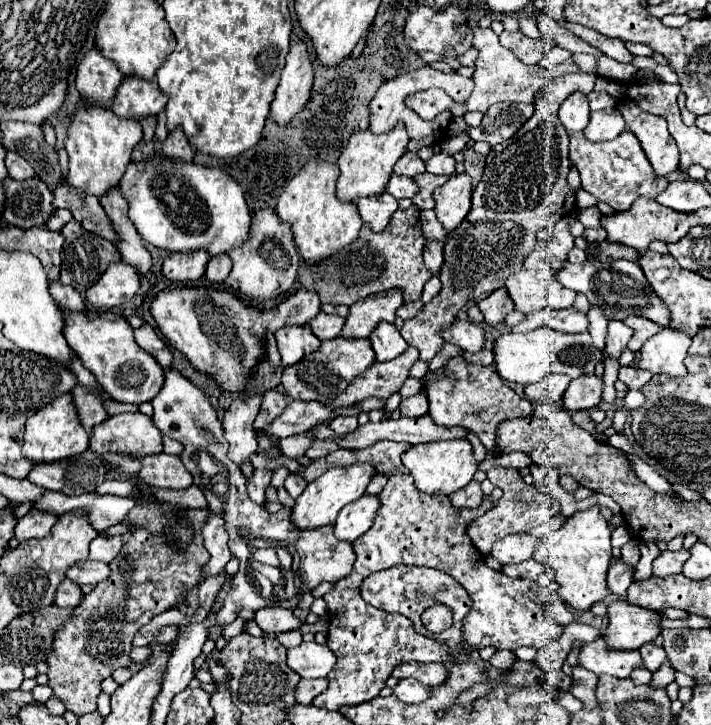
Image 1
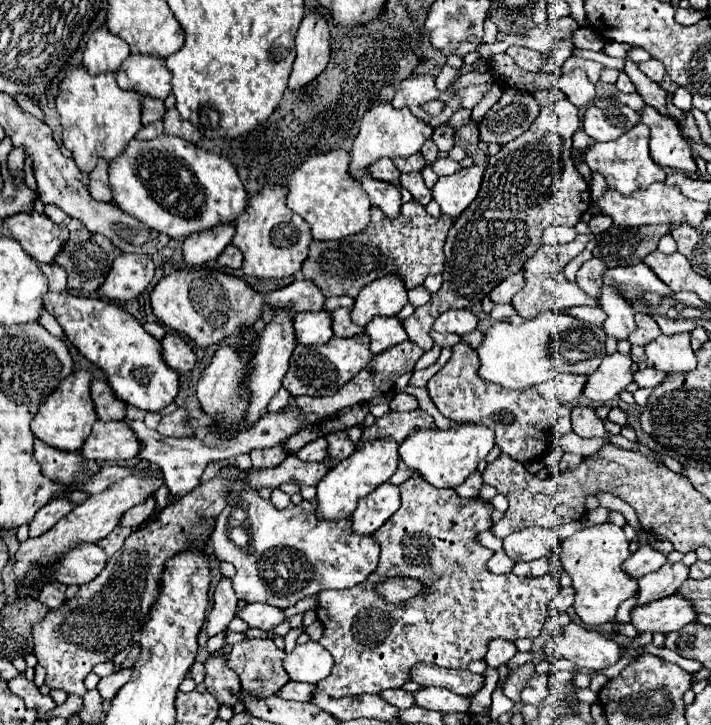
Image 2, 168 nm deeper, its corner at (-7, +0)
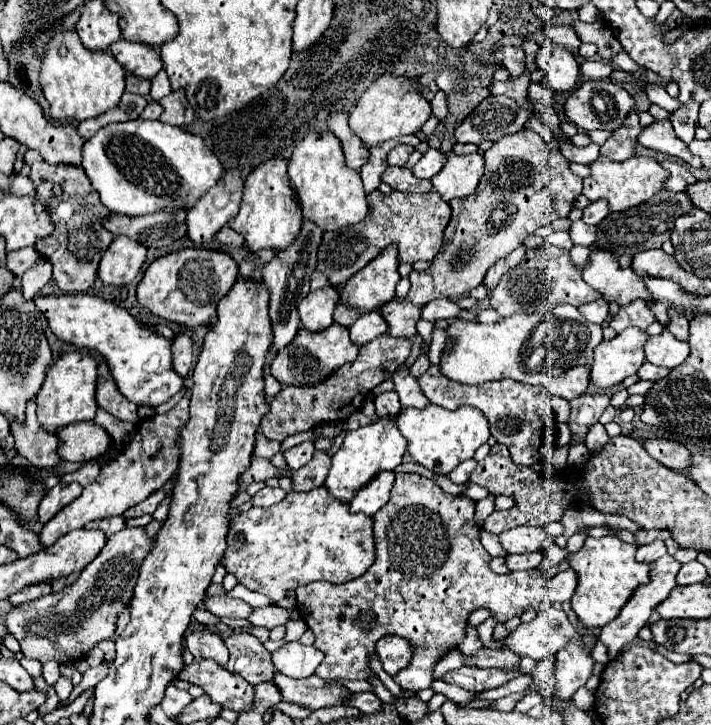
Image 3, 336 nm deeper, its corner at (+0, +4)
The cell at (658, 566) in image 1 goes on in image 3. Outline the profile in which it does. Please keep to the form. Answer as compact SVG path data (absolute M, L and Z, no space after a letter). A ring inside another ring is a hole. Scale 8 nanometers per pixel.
M665 554L665 556L659 558L657 562L649 564L649 584L643 584L641 588L637 588L637 594L633 594L633 600L629 600L629 604L625 604L625 608L621 608L619 616L617 616L615 620L611 620L609 624L605 624L605 628L601 628L599 640L605 642L611 660L623 650L623 646L627 646L627 644L637 636L637 632L647 624L647 620L649 620L653 608L655 608L659 602L663 602L663 600L669 596L669 592L677 586L675 576L677 576L679 568L681 568L681 564L679 564L673 556L669 556L669 554Z

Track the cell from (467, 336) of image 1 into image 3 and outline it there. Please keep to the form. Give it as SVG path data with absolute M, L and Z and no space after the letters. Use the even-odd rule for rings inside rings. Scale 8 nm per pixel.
M433 300L421 310L421 318L435 322L435 320L453 320L459 318L461 308L451 300Z

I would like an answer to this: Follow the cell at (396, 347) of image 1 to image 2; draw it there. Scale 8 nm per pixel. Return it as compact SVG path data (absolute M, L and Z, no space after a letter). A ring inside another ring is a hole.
M386 316L372 318L366 324L364 334L370 338L372 354L380 354L382 350L396 346L396 344L400 344L408 338L404 328L402 328L402 322L396 316L392 316L392 318L386 318Z

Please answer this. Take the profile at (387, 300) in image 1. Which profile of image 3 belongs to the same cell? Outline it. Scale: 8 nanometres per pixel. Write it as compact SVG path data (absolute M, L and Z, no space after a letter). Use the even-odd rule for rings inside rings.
M385 248L341 288L341 302L361 312L381 310L383 304L395 298L395 286L401 280L397 268L397 248Z

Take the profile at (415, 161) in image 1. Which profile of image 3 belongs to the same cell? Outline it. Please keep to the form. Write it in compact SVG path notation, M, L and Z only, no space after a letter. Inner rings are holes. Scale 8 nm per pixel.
M399 144L389 152L389 164L391 166L405 166L409 160L409 154L413 152L413 146L409 144Z

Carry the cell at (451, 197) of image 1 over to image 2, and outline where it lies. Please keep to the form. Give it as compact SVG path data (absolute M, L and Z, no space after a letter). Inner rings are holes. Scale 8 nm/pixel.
M482 166L460 168L456 174L438 178L432 196L438 202L440 210L450 216L460 216L460 212L478 196L480 182L484 176Z

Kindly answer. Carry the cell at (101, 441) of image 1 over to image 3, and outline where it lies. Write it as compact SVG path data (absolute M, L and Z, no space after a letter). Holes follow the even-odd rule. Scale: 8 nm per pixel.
M91 420L81 424L69 424L59 430L57 430L57 438L59 438L57 452L61 460L67 460L67 462L83 464L83 462L95 460L97 456L105 454L105 450L113 440L105 428L101 428Z

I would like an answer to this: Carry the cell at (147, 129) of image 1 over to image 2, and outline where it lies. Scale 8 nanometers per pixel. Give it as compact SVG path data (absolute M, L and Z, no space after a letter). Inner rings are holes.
M144 96L142 100L142 124L152 124L156 120L162 120L166 108L164 102L152 96Z

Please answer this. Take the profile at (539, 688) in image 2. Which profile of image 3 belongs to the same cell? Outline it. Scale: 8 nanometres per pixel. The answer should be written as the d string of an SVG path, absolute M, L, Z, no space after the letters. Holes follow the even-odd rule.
M481 648L475 658L465 656L465 666L479 666L479 668L501 668L501 670L515 670L519 668L519 656L509 648L489 650Z

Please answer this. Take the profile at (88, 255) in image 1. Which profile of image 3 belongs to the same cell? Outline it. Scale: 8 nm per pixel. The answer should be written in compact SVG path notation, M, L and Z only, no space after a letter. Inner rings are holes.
M33 150L25 152L25 162L31 168L29 178L33 180L37 190L51 190L55 184L61 184L63 190L67 190L67 194L57 196L57 204L49 214L55 224L53 234L39 240L35 244L35 250L53 264L53 280L63 292L67 294L87 292L95 284L99 260L113 240L113 234L99 224L99 218L105 216L105 206L101 204L97 190L87 182L83 168L73 168L63 164L49 166L43 160L43 156Z

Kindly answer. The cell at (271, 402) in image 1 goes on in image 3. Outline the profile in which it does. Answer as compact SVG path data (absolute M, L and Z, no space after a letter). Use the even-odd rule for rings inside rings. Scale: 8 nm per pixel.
M265 374L265 400L271 402L279 390L281 390L281 384L271 374Z

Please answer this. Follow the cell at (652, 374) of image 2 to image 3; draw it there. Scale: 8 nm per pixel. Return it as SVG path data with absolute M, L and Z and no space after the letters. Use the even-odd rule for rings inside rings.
M643 362L643 366L641 366L639 372L637 372L637 376L639 376L641 380L651 380L651 382L661 380L661 378L665 378L667 374L669 374L669 368L659 368L659 366L653 366L653 364L649 364L649 362Z

